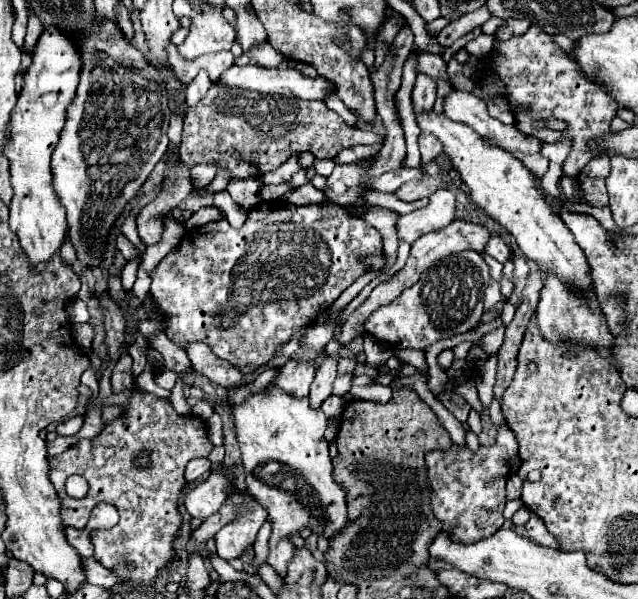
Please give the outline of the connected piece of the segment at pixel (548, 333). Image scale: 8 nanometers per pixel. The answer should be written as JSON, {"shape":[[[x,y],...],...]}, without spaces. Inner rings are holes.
{"shape":[[[554,272],[546,274],[546,284],[540,290],[540,304],[536,310],[536,318],[538,318],[540,332],[556,344],[566,340],[574,344],[596,344],[602,348],[612,348],[614,344],[614,336],[608,332],[608,326],[606,326],[604,314],[600,312],[594,290],[590,288],[586,294],[578,294],[570,290],[566,282],[562,282]]]}

